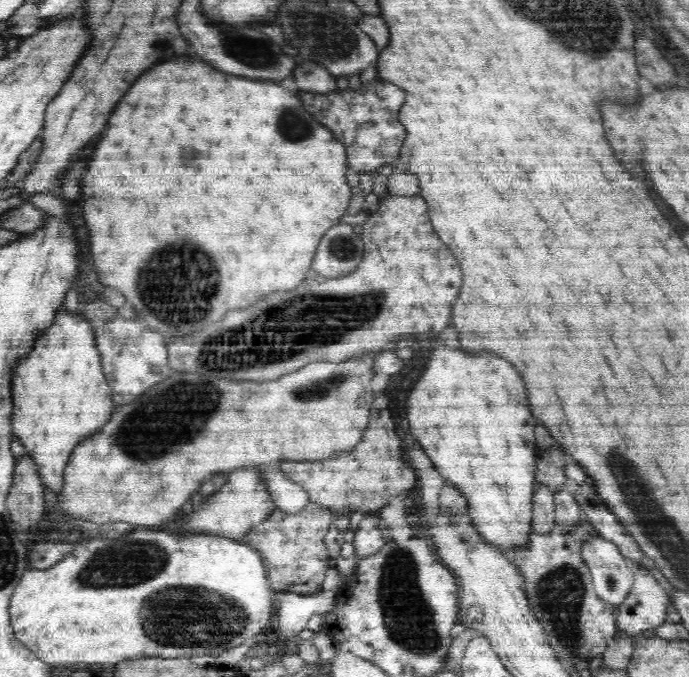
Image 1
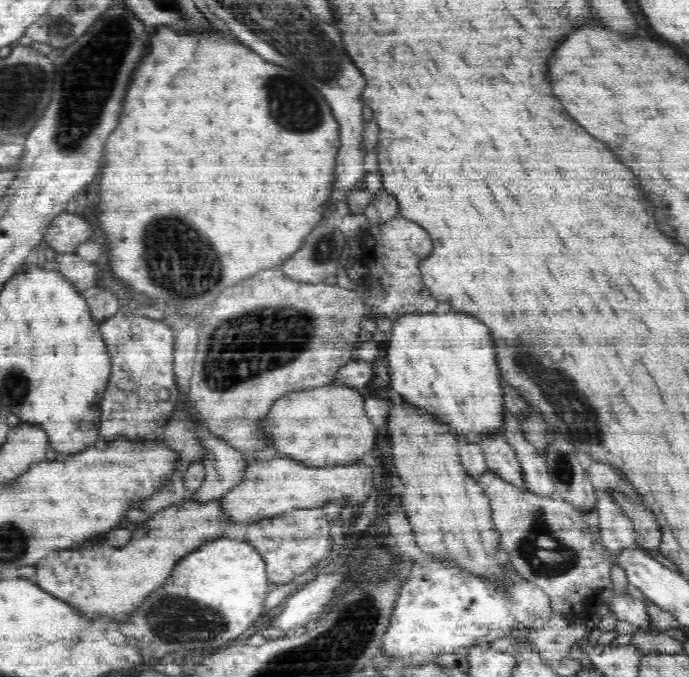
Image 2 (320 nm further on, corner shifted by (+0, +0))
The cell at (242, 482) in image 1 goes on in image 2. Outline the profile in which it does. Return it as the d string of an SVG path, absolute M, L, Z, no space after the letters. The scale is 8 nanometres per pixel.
M220 497L210 501L186 498L133 528L126 546L94 545L80 550L56 549L47 553L34 566L36 574L33 581L89 620L113 618L126 622L138 610L142 600L166 582L184 556L204 543L218 540L228 530L228 519L230 515L224 513Z

